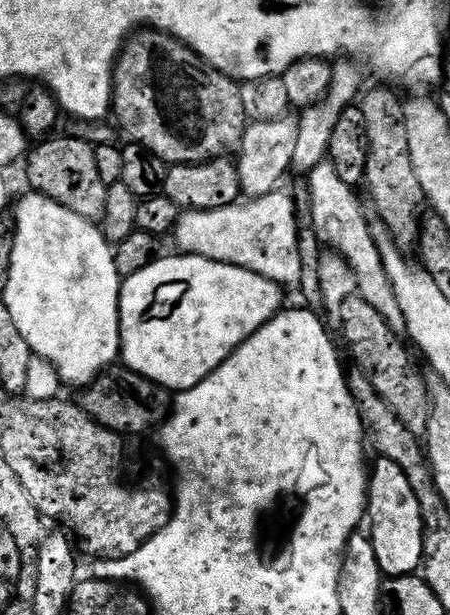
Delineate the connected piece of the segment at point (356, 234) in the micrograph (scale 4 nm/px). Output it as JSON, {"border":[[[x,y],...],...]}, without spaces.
{"border":[[[328,159],[322,161],[318,167],[312,169],[309,174],[309,192],[311,195],[311,211],[309,214],[310,226],[319,237],[320,246],[326,247],[330,252],[338,253],[353,267],[353,275],[357,275],[359,284],[358,296],[374,307],[383,316],[385,323],[394,333],[406,334],[407,324],[405,315],[401,315],[401,307],[397,304],[397,297],[393,295],[393,287],[389,283],[389,275],[383,266],[383,260],[379,254],[379,244],[371,234],[372,222],[367,221],[363,214],[363,205],[354,188],[337,175],[333,163]]]}

